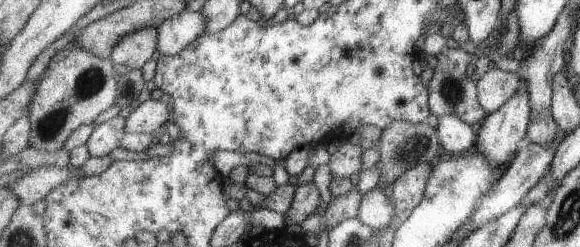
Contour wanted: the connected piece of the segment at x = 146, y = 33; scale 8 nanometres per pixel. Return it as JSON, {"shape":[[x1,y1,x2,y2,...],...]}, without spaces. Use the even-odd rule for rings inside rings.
{"shape":[[145,27,130,31,114,49,112,60,119,65,126,65,131,70,140,70,150,59,158,54,158,28]]}

